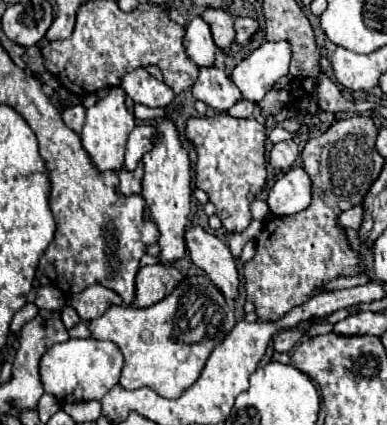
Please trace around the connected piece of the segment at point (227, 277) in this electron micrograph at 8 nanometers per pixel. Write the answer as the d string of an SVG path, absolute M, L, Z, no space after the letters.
M192 225L184 231L186 249L190 253L190 259L194 265L206 271L206 275L212 279L212 283L226 295L236 297L238 295L238 269L236 261L230 255L230 249L218 241L216 235L204 231L198 225Z

